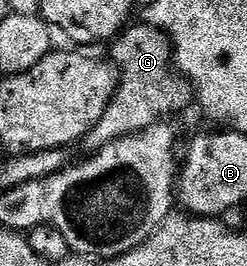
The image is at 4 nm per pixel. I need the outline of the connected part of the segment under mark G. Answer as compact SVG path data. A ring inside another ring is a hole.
M144 22L134 23L112 41L112 63L119 73L117 93L99 118L99 122L85 137L84 147L96 150L115 142L124 136L134 136L136 132L147 130L147 126L177 118L180 112L195 104L195 89L175 67L173 41L161 28Z

